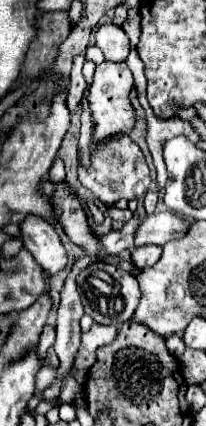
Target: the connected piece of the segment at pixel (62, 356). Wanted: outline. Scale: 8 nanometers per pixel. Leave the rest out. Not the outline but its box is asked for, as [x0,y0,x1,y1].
[40,258,94,400]

